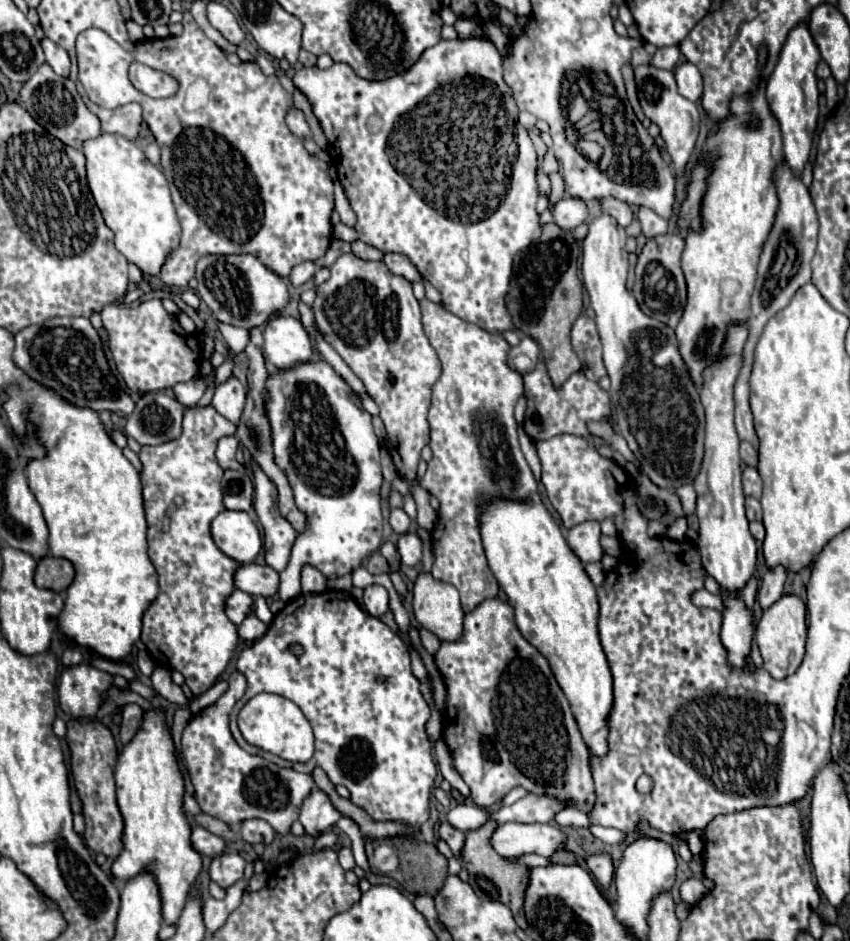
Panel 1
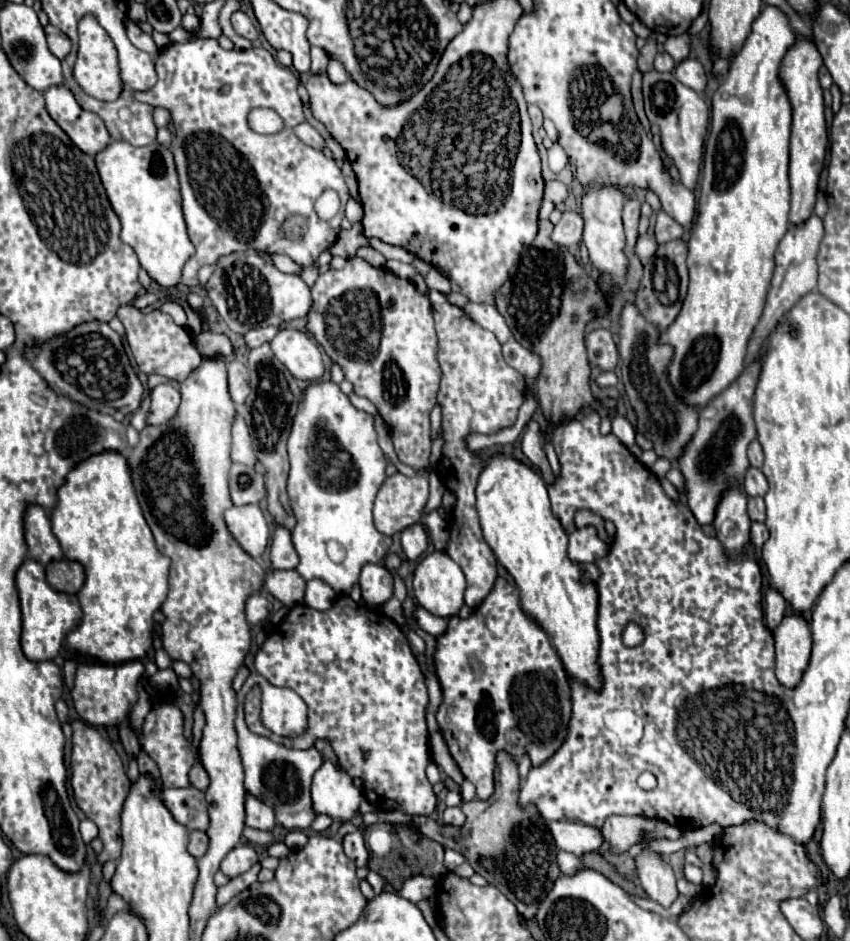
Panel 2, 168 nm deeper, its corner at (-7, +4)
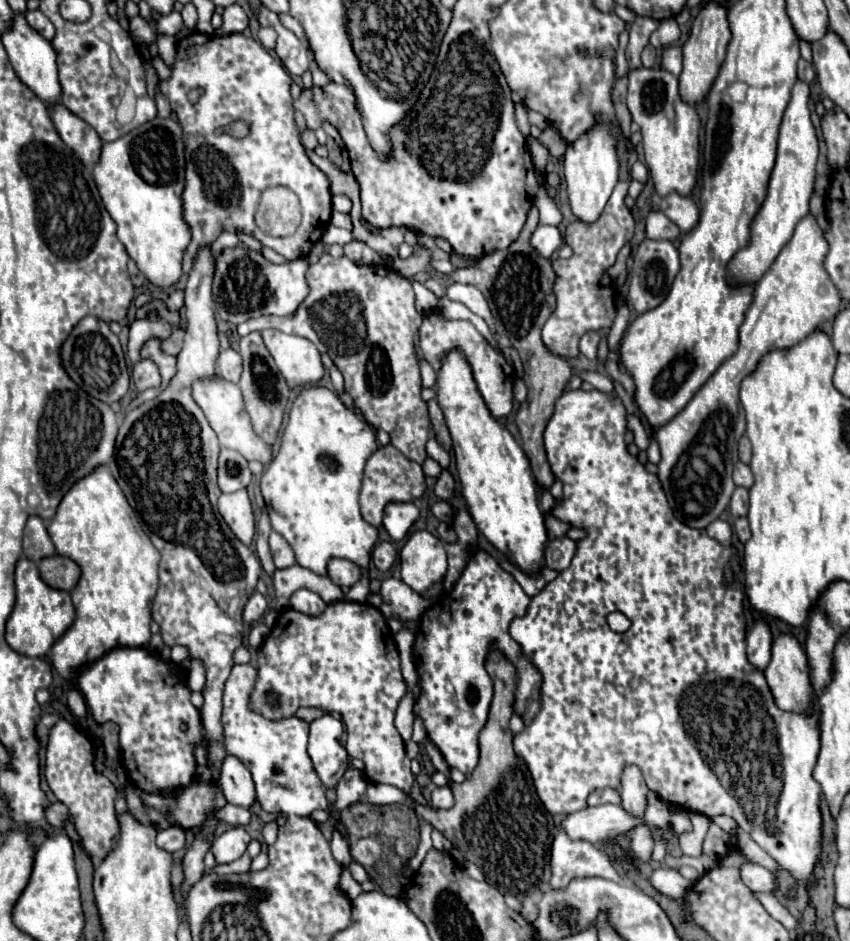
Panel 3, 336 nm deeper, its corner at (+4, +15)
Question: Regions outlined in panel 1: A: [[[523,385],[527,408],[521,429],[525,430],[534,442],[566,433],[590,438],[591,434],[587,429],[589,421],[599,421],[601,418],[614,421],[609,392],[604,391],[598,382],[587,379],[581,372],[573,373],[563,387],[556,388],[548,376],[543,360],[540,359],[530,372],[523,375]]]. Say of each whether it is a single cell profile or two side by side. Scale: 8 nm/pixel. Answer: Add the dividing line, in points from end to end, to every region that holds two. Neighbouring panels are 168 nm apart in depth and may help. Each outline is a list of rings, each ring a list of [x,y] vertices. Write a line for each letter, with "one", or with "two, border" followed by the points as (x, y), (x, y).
A: one

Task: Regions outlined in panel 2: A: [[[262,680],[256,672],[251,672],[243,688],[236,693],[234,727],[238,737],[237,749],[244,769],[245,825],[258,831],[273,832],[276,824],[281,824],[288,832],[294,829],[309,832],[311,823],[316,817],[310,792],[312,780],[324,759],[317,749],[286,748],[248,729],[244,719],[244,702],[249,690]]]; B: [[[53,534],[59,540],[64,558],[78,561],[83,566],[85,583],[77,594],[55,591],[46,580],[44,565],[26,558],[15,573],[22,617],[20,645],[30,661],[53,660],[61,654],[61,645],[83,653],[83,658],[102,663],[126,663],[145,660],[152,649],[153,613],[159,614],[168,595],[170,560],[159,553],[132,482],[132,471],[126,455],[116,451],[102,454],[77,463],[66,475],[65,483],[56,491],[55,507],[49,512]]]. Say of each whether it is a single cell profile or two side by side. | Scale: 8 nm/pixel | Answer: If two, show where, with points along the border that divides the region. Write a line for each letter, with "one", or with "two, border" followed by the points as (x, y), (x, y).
A: two, border (246, 794), (254, 795), (260, 800), (267, 802), (273, 810), (276, 823)
B: two, border (76, 594), (81, 616), (76, 625), (65, 636), (65, 644)

